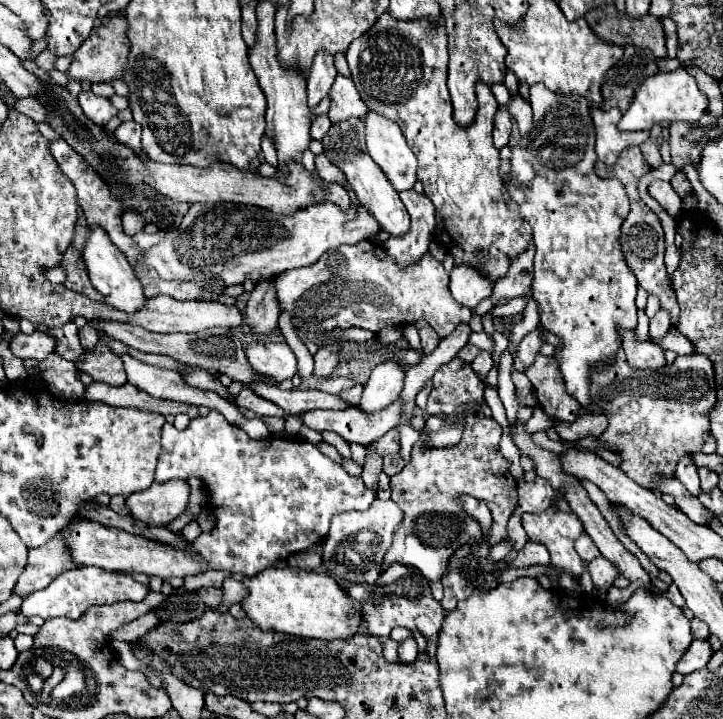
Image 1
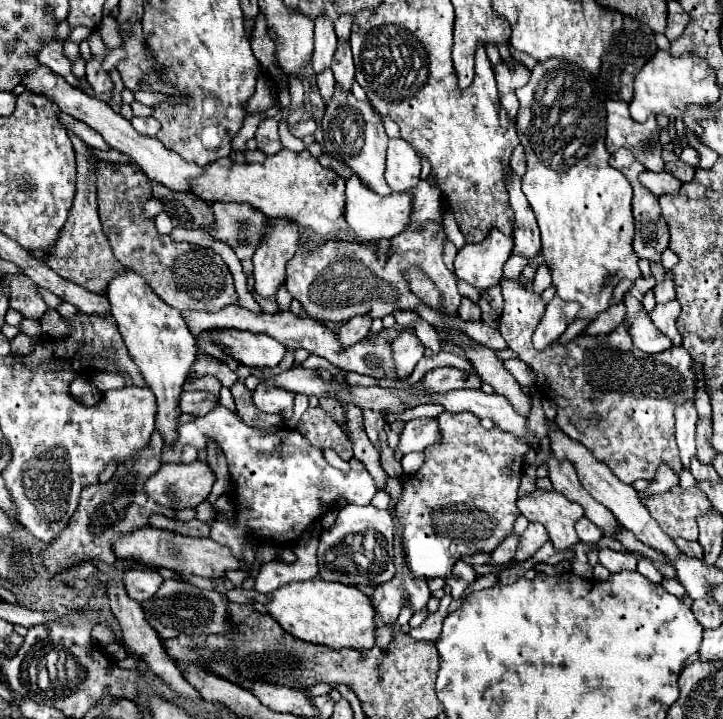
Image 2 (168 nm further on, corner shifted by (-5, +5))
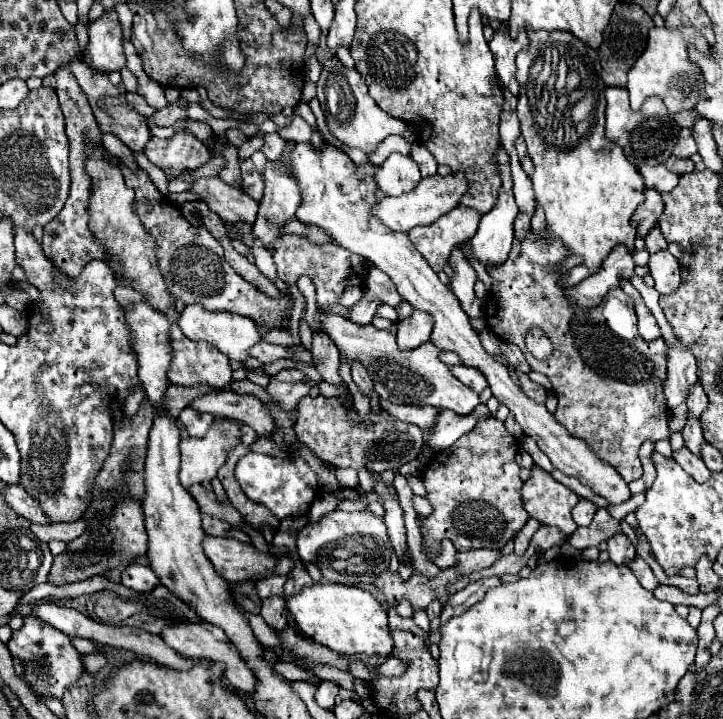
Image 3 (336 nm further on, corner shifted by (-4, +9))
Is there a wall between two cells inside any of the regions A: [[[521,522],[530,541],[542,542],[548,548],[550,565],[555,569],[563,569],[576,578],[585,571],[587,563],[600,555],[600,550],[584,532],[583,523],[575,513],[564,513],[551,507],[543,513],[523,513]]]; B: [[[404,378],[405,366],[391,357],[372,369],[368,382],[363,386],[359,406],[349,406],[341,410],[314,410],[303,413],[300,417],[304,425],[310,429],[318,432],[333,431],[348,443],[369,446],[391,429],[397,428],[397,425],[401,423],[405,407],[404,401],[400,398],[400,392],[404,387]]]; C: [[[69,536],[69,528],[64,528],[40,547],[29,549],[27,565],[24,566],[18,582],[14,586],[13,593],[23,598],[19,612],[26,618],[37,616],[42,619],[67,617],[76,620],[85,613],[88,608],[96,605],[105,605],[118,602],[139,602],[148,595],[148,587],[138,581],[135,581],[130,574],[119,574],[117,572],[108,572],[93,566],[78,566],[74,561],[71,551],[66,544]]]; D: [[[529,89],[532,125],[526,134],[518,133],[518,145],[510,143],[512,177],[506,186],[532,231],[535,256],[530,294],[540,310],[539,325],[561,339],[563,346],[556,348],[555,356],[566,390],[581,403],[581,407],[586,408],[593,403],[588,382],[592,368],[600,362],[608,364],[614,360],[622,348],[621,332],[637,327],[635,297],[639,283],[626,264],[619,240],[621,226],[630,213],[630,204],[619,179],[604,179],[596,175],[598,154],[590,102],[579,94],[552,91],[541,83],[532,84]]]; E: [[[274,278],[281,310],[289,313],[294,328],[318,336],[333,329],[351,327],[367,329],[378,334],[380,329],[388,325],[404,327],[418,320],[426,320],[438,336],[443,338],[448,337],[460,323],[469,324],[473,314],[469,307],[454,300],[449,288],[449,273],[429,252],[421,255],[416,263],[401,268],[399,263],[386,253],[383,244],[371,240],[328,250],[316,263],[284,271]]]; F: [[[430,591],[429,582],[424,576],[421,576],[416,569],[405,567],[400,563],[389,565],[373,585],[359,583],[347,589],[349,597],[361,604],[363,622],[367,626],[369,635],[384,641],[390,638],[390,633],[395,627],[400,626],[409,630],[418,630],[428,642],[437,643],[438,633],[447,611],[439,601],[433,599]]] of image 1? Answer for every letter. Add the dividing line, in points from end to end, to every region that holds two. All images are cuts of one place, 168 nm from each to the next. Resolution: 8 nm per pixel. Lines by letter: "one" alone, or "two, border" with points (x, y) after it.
A: two, border (583, 532), (575, 539), (574, 548), (586, 564)
B: two, border (399, 398), (396, 398), (380, 410), (371, 412), (366, 412), (358, 406)
C: two, border (79, 566), (61, 572), (45, 587), (30, 592), (23, 598)
D: one
E: one
F: one

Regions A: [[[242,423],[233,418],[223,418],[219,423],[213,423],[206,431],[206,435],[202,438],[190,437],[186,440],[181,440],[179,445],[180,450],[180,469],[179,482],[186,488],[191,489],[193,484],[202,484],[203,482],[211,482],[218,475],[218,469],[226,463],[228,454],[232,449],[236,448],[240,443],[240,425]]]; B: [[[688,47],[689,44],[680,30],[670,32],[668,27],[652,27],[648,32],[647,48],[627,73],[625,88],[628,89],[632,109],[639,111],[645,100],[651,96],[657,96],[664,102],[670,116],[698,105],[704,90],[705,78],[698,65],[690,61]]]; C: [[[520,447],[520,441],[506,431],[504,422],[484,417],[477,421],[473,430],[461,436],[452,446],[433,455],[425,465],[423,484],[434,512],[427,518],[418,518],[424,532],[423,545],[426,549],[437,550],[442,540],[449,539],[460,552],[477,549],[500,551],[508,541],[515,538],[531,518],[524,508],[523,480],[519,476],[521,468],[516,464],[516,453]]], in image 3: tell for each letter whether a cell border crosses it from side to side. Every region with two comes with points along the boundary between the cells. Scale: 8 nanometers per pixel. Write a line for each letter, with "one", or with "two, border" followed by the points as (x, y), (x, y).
A: one
B: one
C: one

